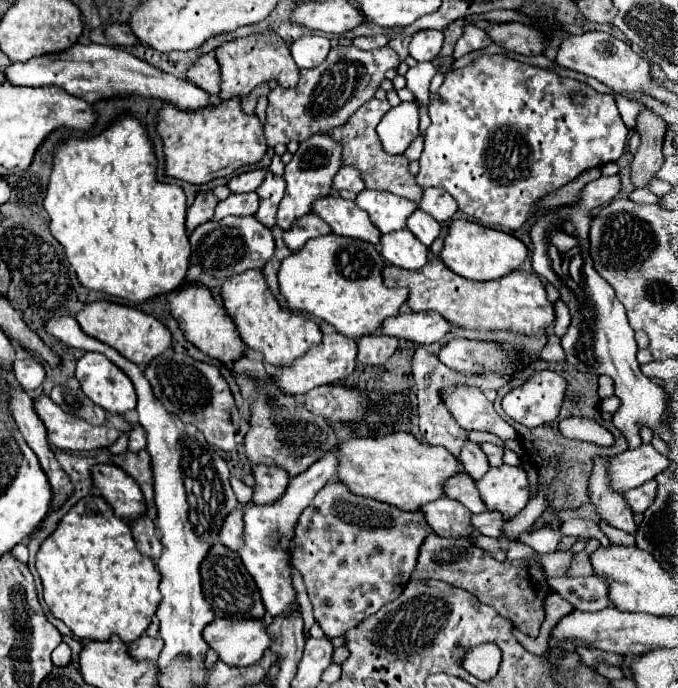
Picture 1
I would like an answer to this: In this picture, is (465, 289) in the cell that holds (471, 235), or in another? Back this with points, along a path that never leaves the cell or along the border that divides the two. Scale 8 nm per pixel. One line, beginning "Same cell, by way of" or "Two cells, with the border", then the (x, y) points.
Two cells, with the border (440, 257), (443, 259), (445, 266), (453, 270), (455, 274), (459, 274), (459, 276), (472, 281), (493, 281), (507, 274)

